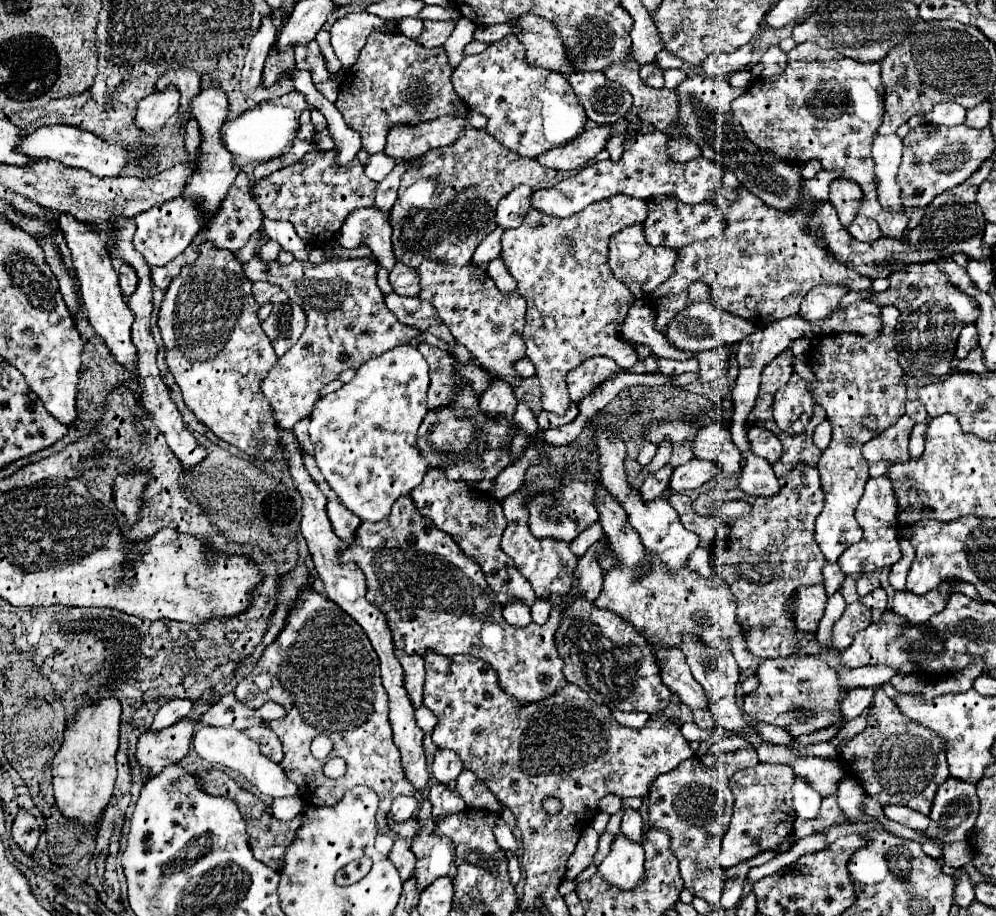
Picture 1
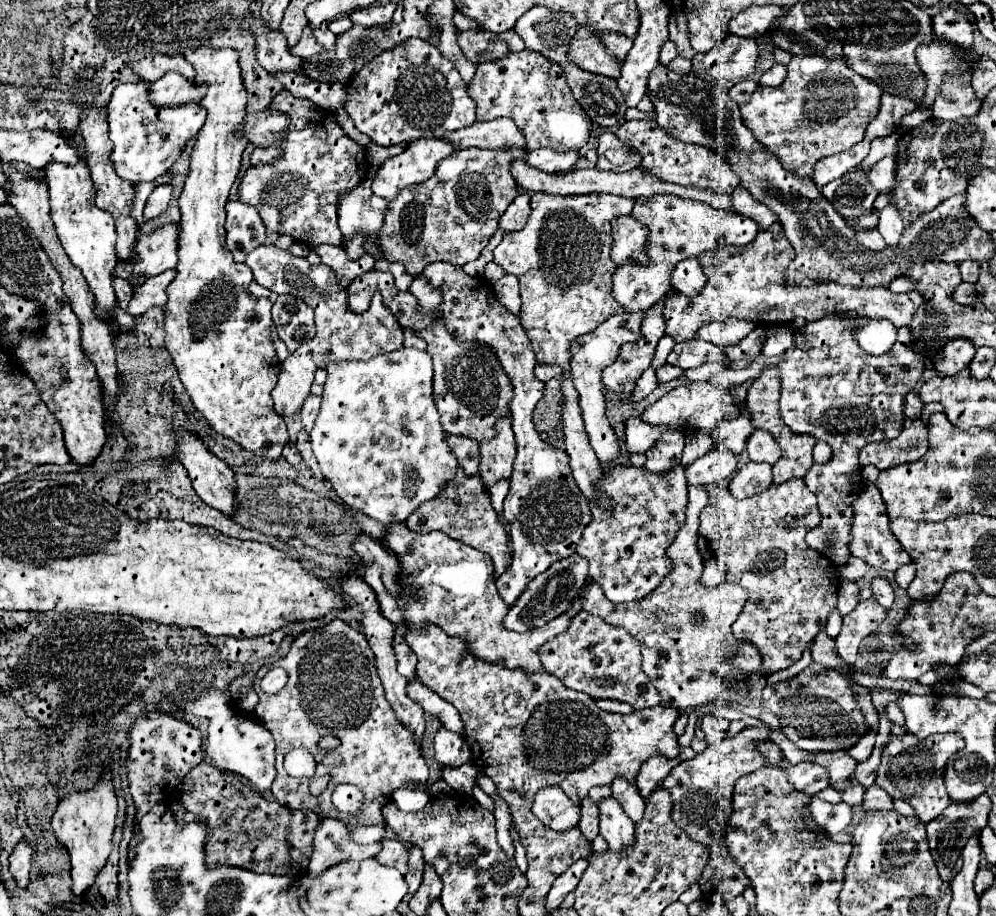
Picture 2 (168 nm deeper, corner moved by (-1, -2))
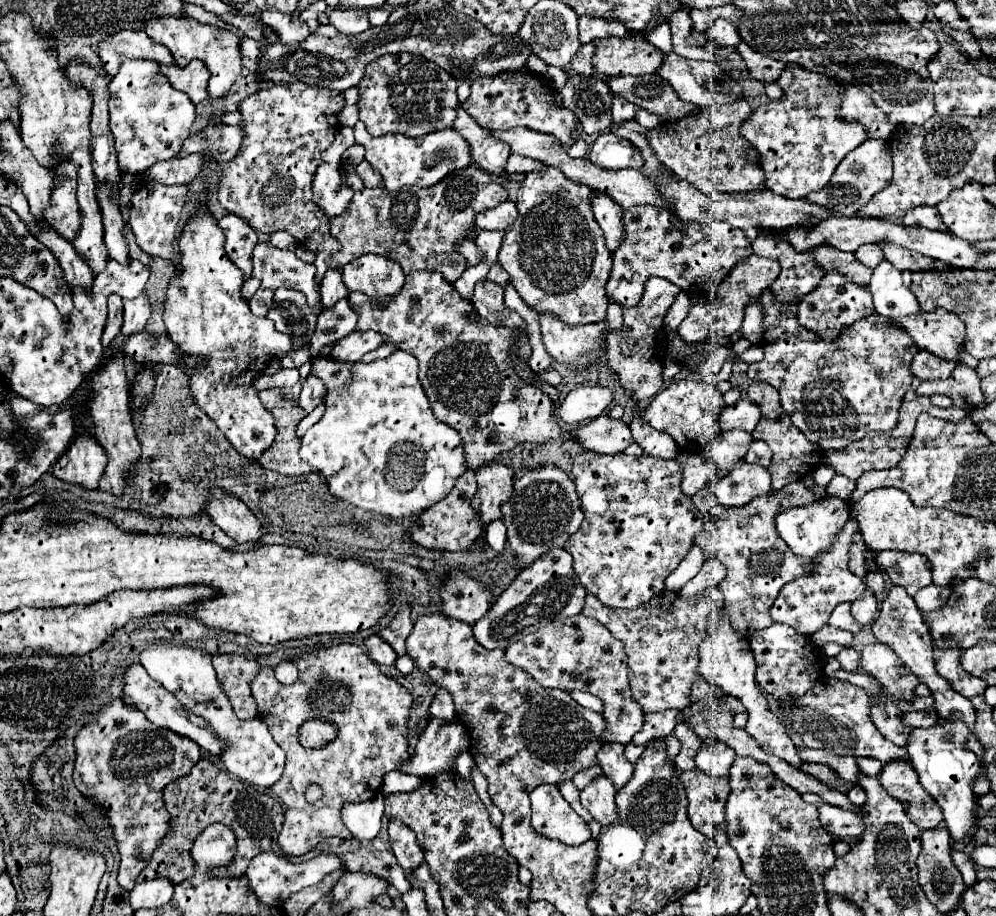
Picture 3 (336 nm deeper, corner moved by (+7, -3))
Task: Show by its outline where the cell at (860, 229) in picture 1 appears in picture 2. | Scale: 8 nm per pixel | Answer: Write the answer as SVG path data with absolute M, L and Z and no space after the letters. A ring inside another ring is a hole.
M867 228L867 230L861 230L857 232L857 242L869 250L883 250L885 248L885 240L879 236L877 228Z

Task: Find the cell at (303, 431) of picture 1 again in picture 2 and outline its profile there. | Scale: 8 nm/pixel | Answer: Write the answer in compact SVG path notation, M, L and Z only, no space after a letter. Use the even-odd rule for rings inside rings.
M309 396L301 408L301 424L303 424L303 430L305 432L311 432L313 428L313 420L319 412L319 404L321 404L321 398L319 396Z

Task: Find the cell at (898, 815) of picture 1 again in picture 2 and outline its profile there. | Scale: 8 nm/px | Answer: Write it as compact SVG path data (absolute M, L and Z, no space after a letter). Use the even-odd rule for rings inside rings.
M871 786L867 792L865 792L865 802L863 802L863 808L865 810L881 810L881 812L891 812L893 810L893 800L891 796L877 788L877 786Z

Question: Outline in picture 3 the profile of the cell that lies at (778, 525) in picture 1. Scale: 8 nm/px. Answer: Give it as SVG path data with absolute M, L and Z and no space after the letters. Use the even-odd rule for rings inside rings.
M799 479L785 489L775 491L773 495L755 497L749 505L741 509L723 507L717 497L713 497L711 487L697 491L691 499L703 515L703 531L693 539L693 545L701 547L705 559L719 559L725 565L727 575L719 583L719 589L725 597L725 607L731 615L733 629L749 639L751 633L765 629L773 623L773 619L769 617L769 609L777 599L781 587L795 577L809 573L811 569L811 559L803 559L791 553L785 541L777 535L775 515L787 507L813 503L813 491L805 485L803 479Z

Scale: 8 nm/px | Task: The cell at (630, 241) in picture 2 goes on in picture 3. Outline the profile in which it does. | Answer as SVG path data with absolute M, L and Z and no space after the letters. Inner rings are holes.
M595 193L593 201L591 201L591 209L593 209L593 215L595 215L599 227L605 233L607 247L611 251L615 251L619 247L619 243L623 241L623 211L621 211L621 207L613 199L609 199L605 193Z

